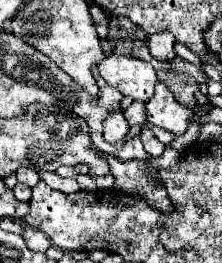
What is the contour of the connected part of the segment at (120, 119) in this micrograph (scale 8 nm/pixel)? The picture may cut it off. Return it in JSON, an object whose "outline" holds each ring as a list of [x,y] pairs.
{"outline":[[[110,112],[108,118],[104,120],[104,140],[106,142],[122,142],[126,132],[130,130],[126,118],[122,112]]]}

